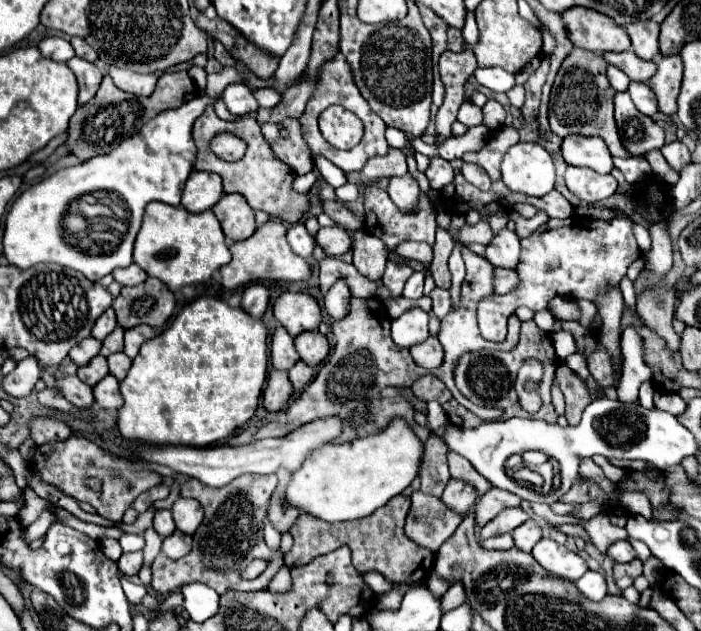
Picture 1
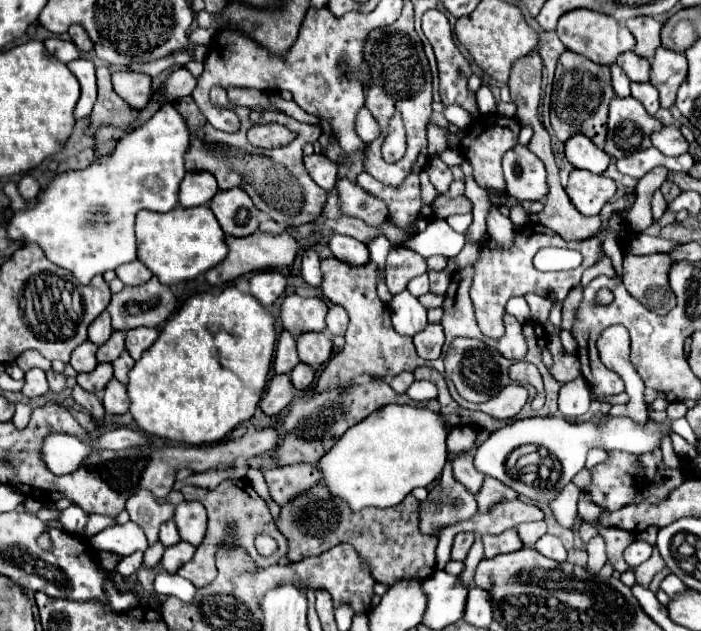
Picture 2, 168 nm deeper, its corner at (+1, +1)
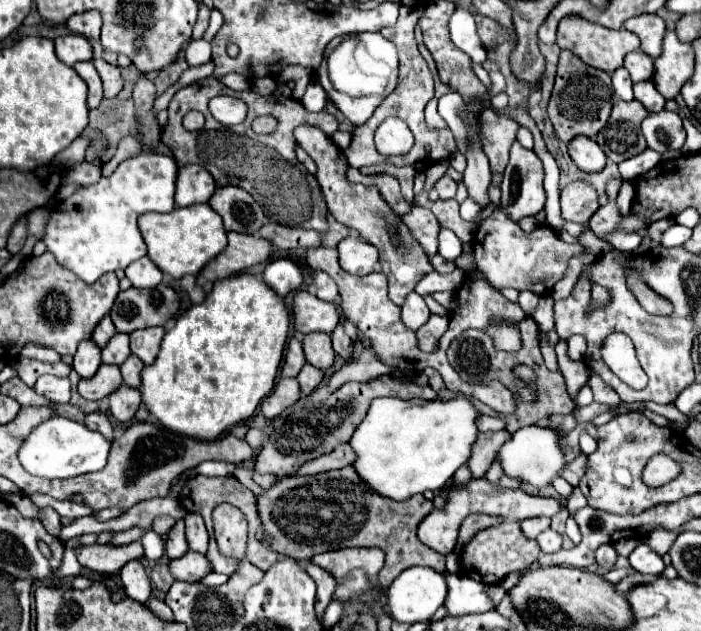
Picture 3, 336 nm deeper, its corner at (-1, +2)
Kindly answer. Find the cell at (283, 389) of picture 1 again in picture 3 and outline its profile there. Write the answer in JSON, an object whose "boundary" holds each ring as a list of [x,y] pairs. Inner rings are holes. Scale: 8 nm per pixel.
{"boundary":[[[280,379],[272,393],[262,401],[260,409],[268,419],[278,417],[286,407],[294,405],[300,399],[300,385],[296,379]]]}

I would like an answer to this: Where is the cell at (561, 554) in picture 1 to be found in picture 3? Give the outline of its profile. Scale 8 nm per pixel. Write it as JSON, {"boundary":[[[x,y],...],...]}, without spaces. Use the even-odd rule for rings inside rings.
{"boundary":[[[552,529],[540,533],[536,537],[536,541],[538,541],[542,553],[556,553],[556,551],[562,549],[562,535],[556,533],[556,531],[552,531]]]}

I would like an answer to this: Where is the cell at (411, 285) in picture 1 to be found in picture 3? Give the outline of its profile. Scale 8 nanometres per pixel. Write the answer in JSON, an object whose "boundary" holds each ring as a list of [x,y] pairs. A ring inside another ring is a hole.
{"boundary":[[[454,269],[452,273],[448,275],[440,275],[436,271],[424,275],[418,285],[416,285],[416,293],[418,295],[428,295],[428,293],[436,293],[436,291],[452,291],[452,289],[458,289],[460,283],[464,283],[464,271],[460,269]]]}

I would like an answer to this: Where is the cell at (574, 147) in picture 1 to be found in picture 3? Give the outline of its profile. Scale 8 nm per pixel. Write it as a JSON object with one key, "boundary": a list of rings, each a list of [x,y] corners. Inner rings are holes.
{"boundary":[[[576,137],[568,143],[568,153],[572,161],[582,169],[584,173],[598,173],[606,167],[606,155],[600,151],[598,143],[588,137]]]}

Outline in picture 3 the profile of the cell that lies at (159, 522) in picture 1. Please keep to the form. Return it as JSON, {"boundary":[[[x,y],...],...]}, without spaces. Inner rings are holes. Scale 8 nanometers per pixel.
{"boundary":[[[176,521],[176,525],[168,531],[166,537],[166,555],[170,559],[176,559],[178,555],[184,555],[188,551],[188,543],[184,537],[184,521]]]}

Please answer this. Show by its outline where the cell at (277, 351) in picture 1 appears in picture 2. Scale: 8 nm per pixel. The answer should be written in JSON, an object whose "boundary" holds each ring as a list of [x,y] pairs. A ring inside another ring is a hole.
{"boundary":[[[282,332],[278,346],[276,346],[276,358],[274,358],[274,372],[276,374],[290,374],[294,366],[300,362],[296,352],[296,340],[290,332]]]}

